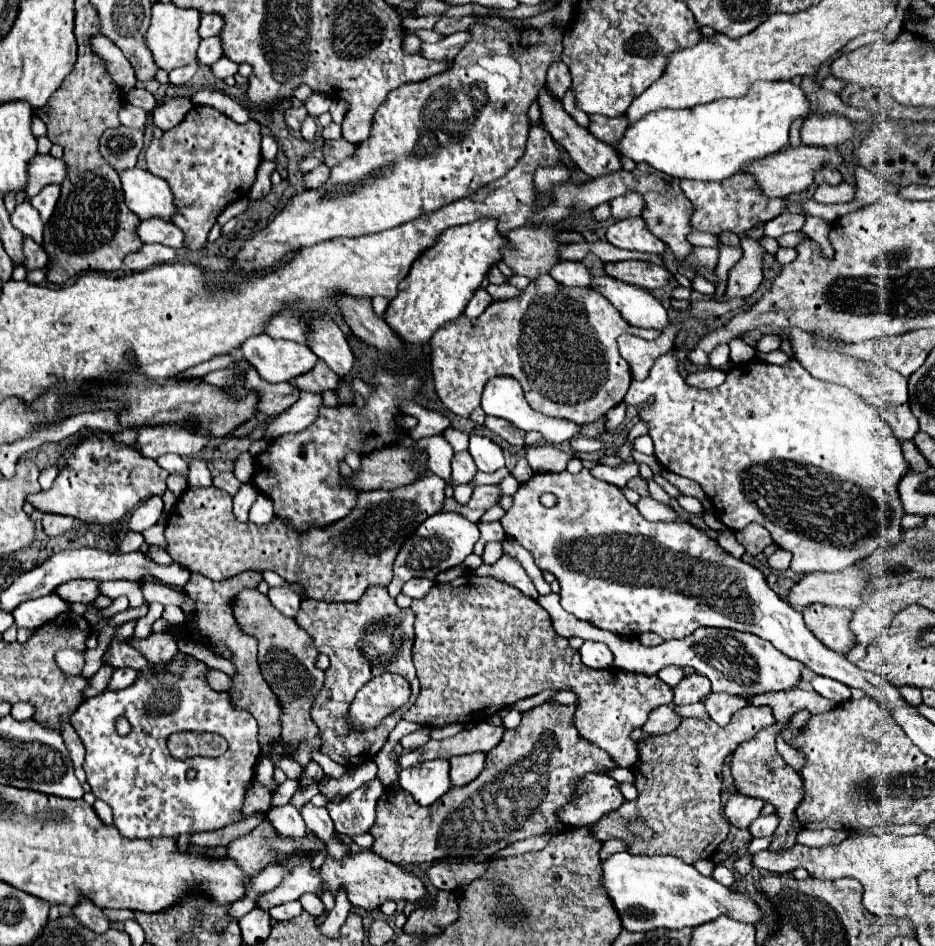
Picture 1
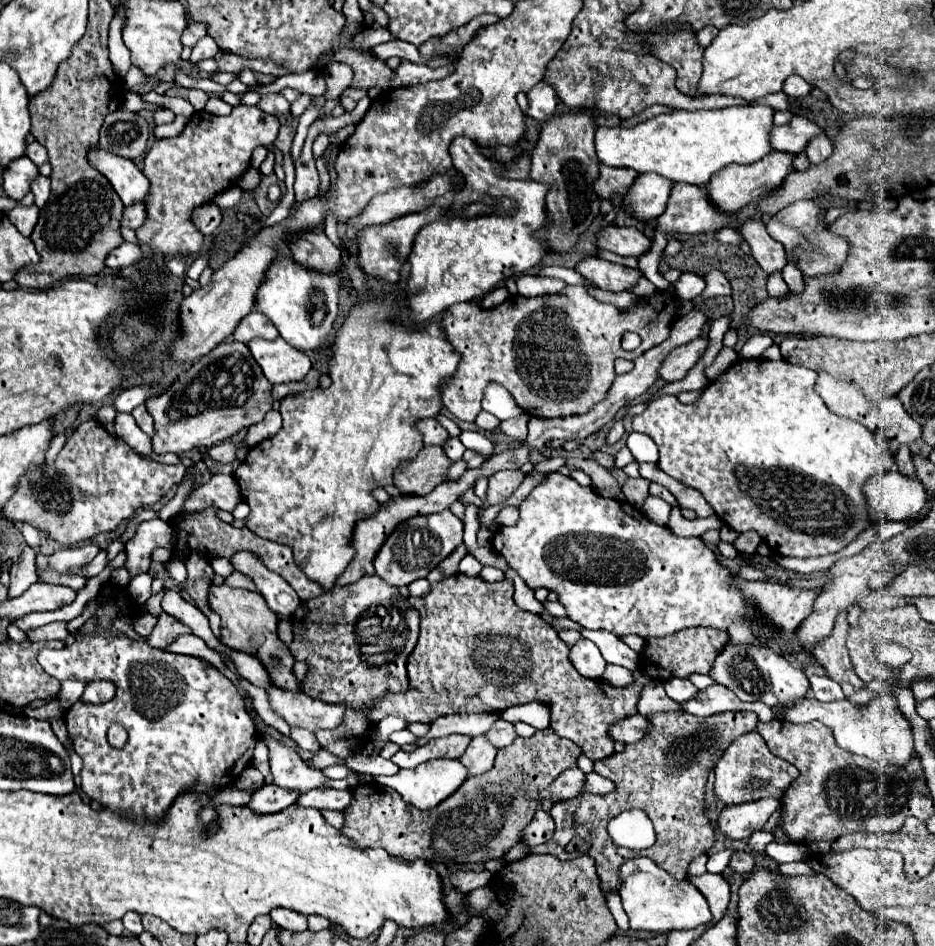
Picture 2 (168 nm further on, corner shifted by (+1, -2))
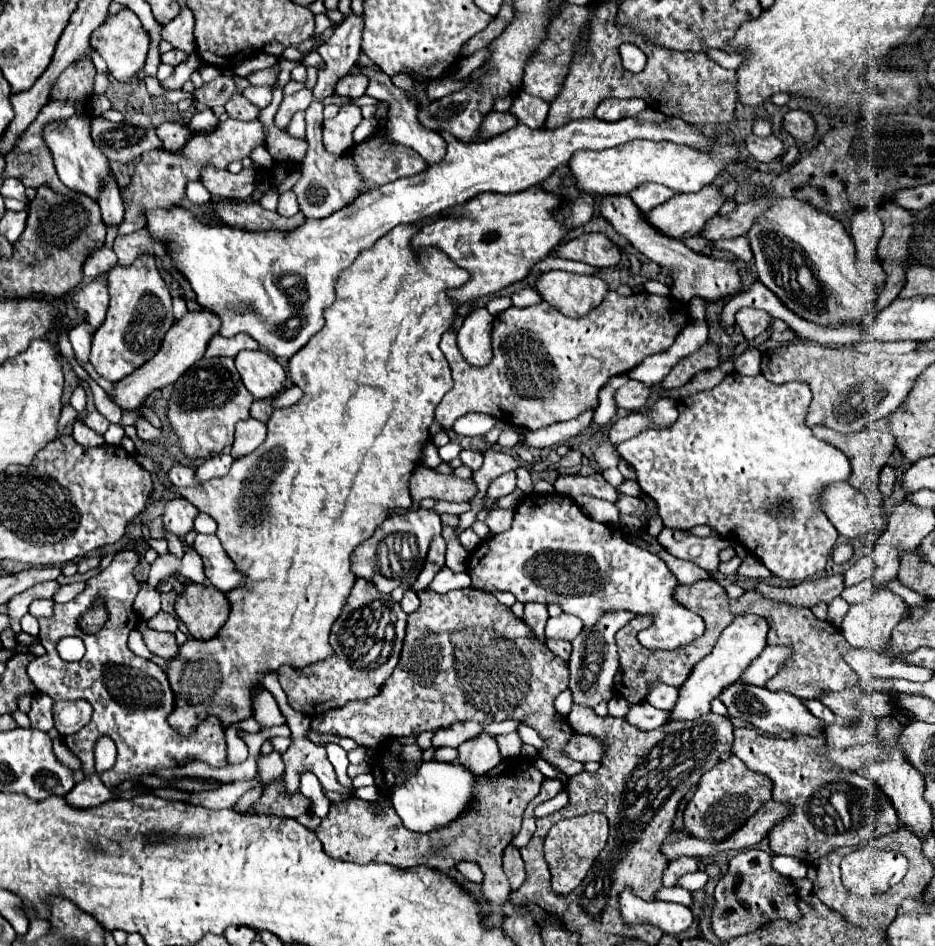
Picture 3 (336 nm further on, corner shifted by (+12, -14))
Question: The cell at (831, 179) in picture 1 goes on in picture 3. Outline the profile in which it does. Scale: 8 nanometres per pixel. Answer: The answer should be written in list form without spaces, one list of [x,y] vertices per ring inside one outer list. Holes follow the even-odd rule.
[[[794,109],[794,111],[788,111],[786,113],[786,117],[784,117],[784,129],[792,135],[792,137],[796,137],[796,139],[800,139],[800,141],[804,141],[804,143],[808,143],[808,141],[812,141],[812,137],[814,137],[814,119],[806,113],[806,111],[802,111],[802,109]]]

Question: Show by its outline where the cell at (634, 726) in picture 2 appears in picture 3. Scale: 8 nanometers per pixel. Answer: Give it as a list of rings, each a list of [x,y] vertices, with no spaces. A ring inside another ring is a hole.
[[[574,735],[564,745],[564,755],[568,755],[574,761],[588,763],[588,761],[600,761],[602,759],[602,743],[588,737],[588,735]]]

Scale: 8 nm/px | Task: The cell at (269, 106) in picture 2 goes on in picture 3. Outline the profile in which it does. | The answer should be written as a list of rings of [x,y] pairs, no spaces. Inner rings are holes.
[[[238,91],[232,93],[232,97],[226,101],[224,109],[226,109],[226,115],[228,115],[228,117],[238,119],[238,121],[252,121],[252,119],[256,119],[258,113],[260,113],[260,109],[258,109],[258,107],[252,107],[252,103],[248,103],[248,101],[242,97],[242,93],[238,93]]]

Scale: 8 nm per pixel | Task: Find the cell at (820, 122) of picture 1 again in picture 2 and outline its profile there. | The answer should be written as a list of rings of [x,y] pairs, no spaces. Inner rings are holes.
[[[795,115],[787,125],[775,127],[775,131],[771,133],[771,147],[799,155],[805,151],[809,141],[821,133],[823,129],[815,121],[807,119],[805,115]]]

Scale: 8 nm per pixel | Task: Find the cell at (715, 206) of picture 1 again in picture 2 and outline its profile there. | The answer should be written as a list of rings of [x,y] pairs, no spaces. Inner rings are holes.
[[[673,183],[671,189],[671,197],[667,203],[665,213],[657,219],[657,227],[655,227],[655,241],[649,252],[638,258],[638,267],[644,276],[651,281],[658,290],[665,291],[670,287],[670,283],[660,275],[658,264],[662,258],[662,251],[667,245],[667,237],[675,235],[675,233],[715,233],[721,231],[723,227],[735,227],[737,225],[737,215],[735,213],[725,213],[721,209],[717,209],[711,199],[707,197],[707,191],[703,187],[697,185],[689,185],[689,183]]]

